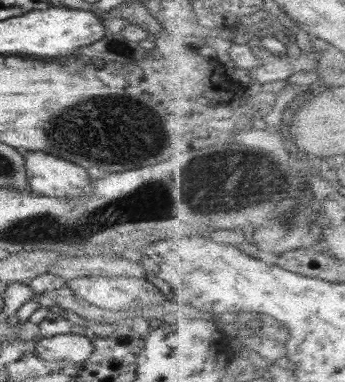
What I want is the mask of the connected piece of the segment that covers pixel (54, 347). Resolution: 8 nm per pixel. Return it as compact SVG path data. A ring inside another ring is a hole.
M63 334L55 337L43 337L35 343L35 356L45 361L68 360L73 363L85 362L94 345L89 338L81 335Z

